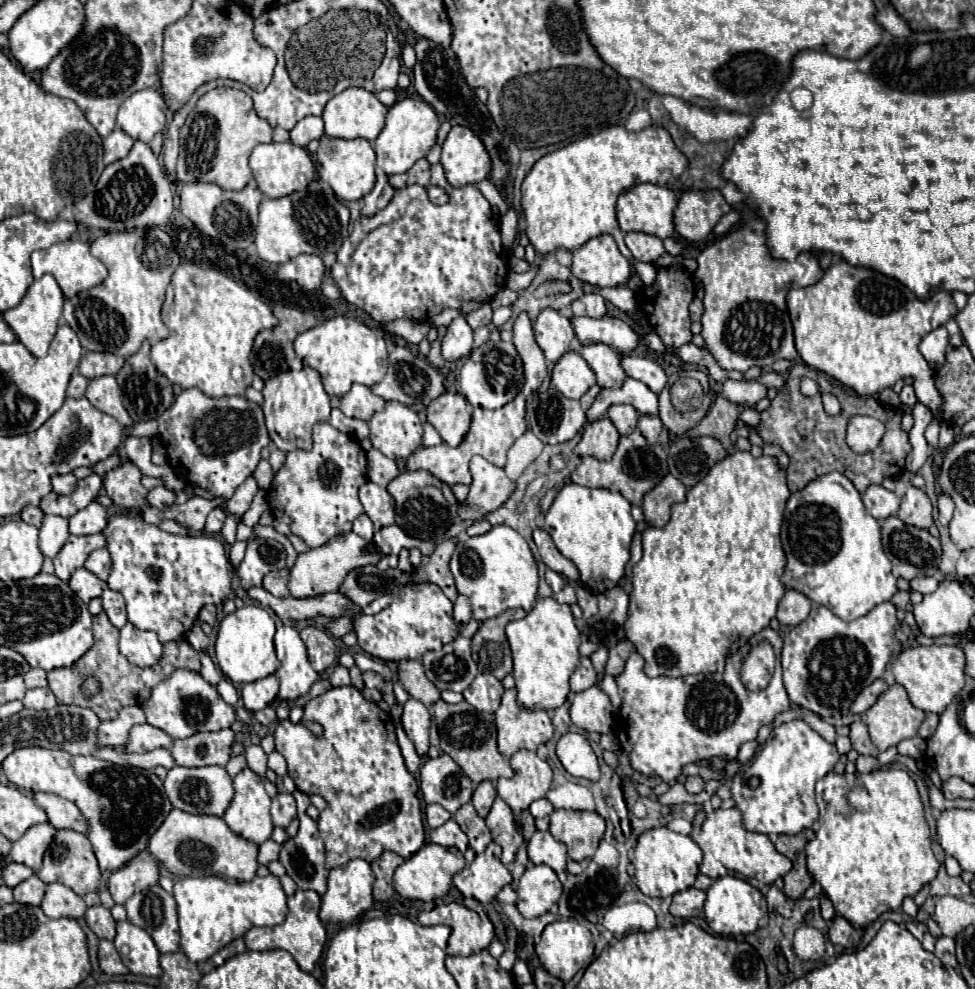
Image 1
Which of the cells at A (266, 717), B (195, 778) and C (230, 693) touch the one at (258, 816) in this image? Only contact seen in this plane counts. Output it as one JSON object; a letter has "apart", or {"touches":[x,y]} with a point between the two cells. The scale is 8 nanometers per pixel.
{"A":"apart","B":{"touches":[231,798]},"C":"apart"}

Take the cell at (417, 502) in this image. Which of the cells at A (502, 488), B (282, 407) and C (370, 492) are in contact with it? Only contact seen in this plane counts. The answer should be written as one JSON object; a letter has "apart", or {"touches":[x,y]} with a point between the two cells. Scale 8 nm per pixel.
{"A":{"touches":[456,511]},"B":"apart","C":{"touches":[394,503]}}

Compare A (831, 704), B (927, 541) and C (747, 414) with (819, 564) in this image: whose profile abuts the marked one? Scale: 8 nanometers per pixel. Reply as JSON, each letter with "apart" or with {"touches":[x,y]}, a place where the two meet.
{"A":{"touches":[844,619]},"B":{"touches":[885,553]},"C":"apart"}

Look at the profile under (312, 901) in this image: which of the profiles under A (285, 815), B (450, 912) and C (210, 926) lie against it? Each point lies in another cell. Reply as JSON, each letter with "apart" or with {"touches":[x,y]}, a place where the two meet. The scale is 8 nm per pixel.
{"A":"apart","B":"apart","C":{"touches":[272,925]}}

